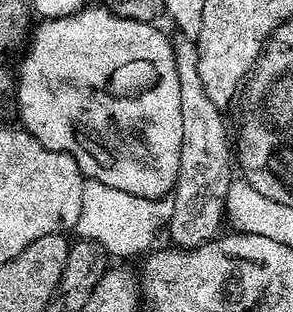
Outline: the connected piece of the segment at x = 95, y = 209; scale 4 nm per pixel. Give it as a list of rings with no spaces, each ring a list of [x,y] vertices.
[[[87,180],[83,185],[81,214],[73,229],[74,235],[81,240],[97,242],[107,251],[108,257],[133,256],[148,249],[159,231],[171,223],[174,199],[137,198],[137,194],[125,194],[125,190],[113,190],[105,182]]]

